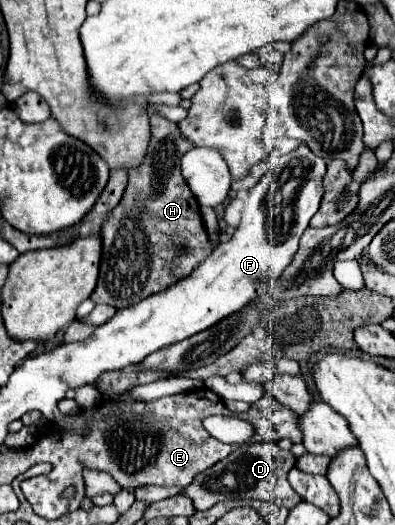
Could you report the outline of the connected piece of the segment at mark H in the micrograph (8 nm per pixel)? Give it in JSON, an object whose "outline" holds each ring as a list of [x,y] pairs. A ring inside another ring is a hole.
{"outline":[[[149,107],[147,111],[151,117],[151,141],[149,141],[145,161],[141,163],[141,167],[129,171],[129,185],[125,189],[125,195],[101,229],[101,239],[103,239],[101,271],[99,271],[99,281],[91,295],[91,301],[107,303],[107,305],[113,305],[115,309],[135,305],[147,299],[149,295],[167,289],[177,279],[187,277],[195,269],[195,265],[199,265],[199,261],[203,261],[211,253],[207,233],[199,213],[199,203],[191,195],[189,185],[181,175],[181,157],[193,145],[181,137],[175,123],[151,113]]]}

